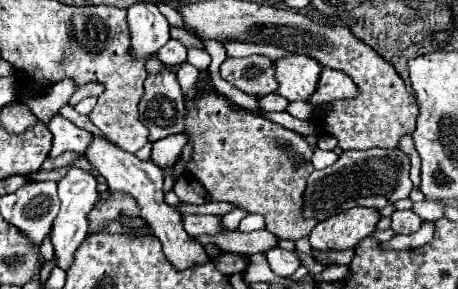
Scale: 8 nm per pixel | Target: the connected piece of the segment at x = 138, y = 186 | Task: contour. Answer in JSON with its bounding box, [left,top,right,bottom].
[86,137,208,271]

